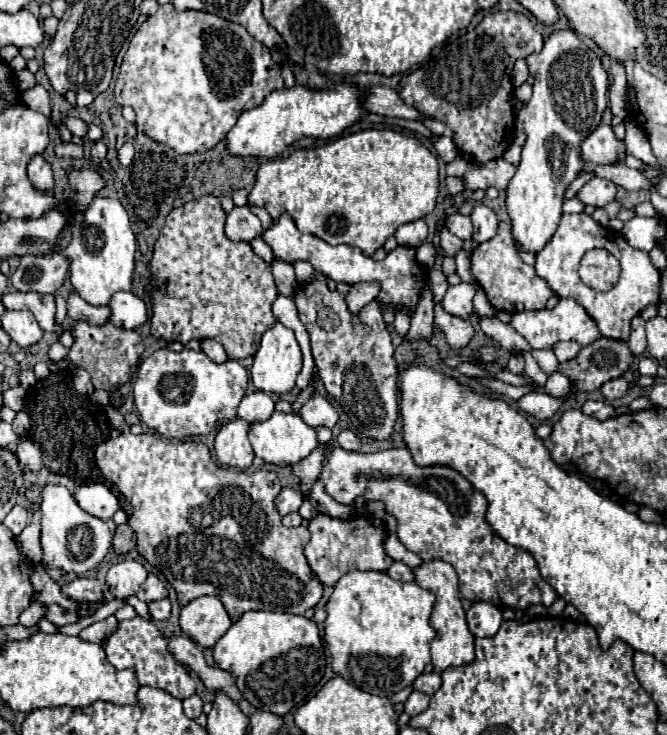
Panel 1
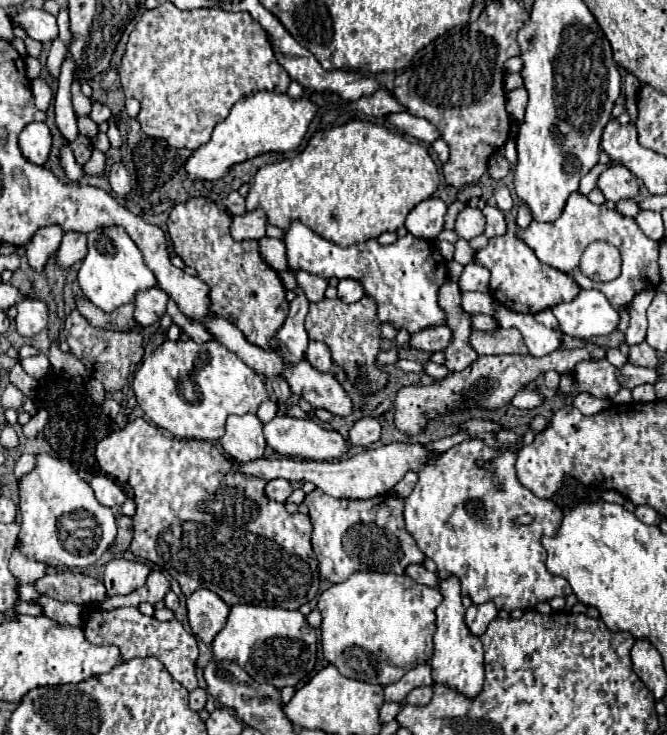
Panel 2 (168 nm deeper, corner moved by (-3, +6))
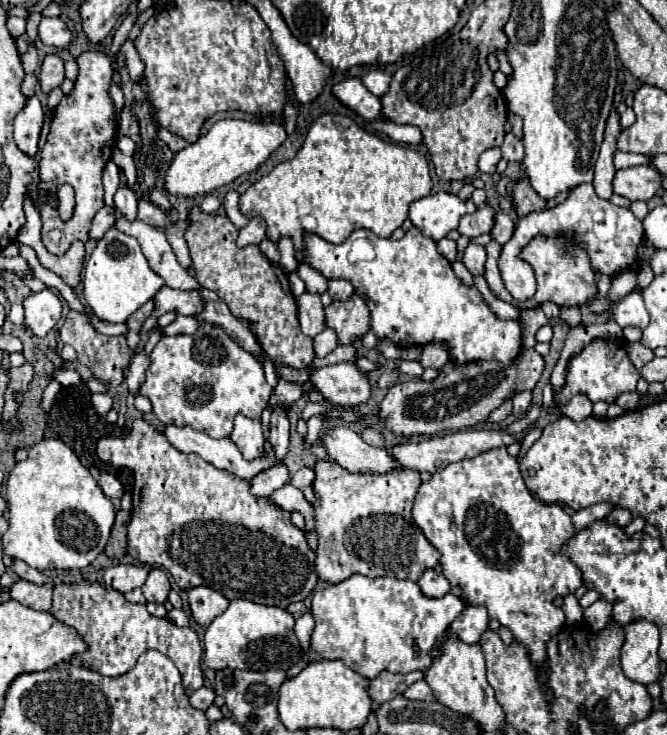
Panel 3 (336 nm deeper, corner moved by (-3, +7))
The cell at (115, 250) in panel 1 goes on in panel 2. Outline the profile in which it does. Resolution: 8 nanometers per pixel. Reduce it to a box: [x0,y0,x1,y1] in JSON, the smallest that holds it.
[79,227,157,313]

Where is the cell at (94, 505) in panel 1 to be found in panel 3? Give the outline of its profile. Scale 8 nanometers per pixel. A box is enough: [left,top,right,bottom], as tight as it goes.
[97,474,123,500]

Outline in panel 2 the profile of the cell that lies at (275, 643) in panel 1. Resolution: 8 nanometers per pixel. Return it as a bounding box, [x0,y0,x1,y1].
[211,605,317,689]

